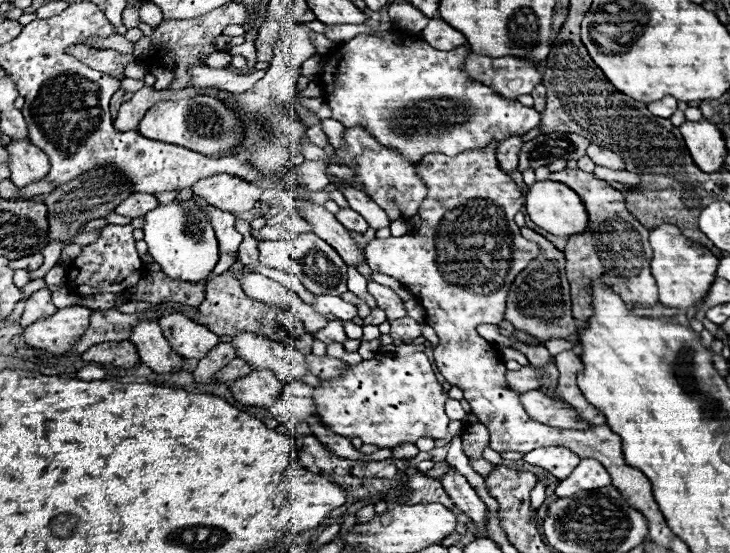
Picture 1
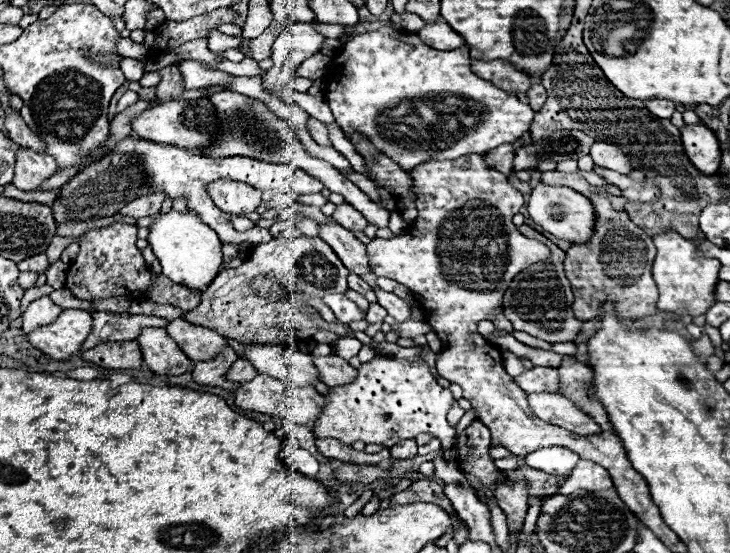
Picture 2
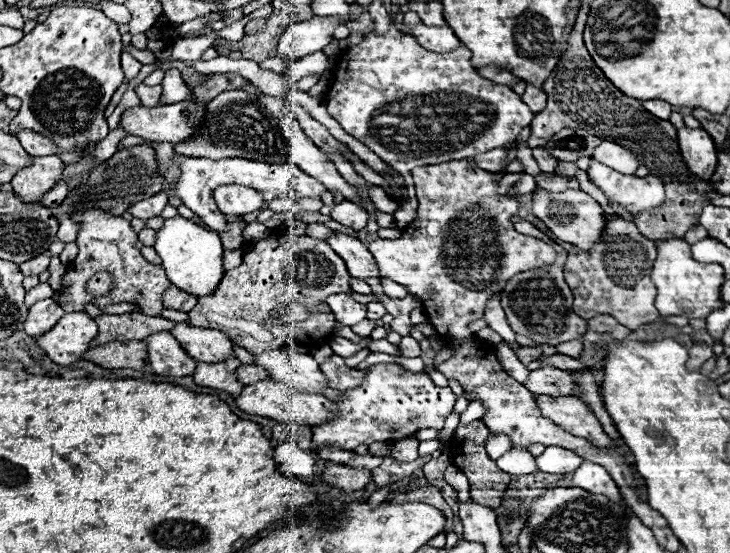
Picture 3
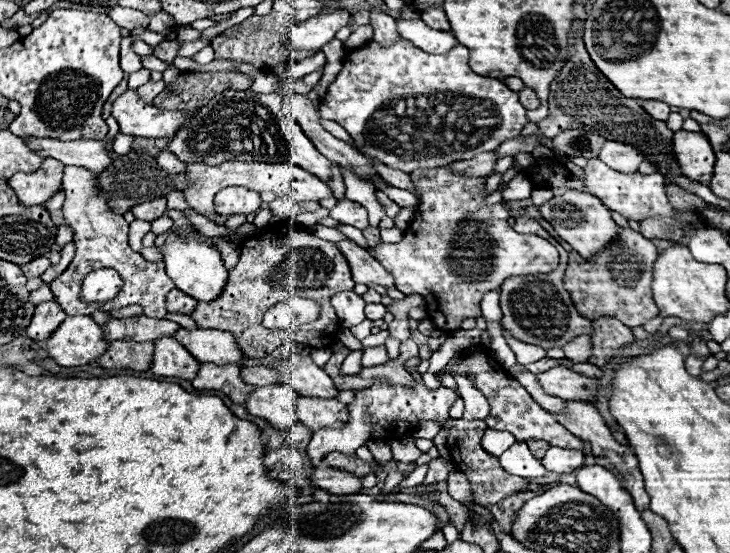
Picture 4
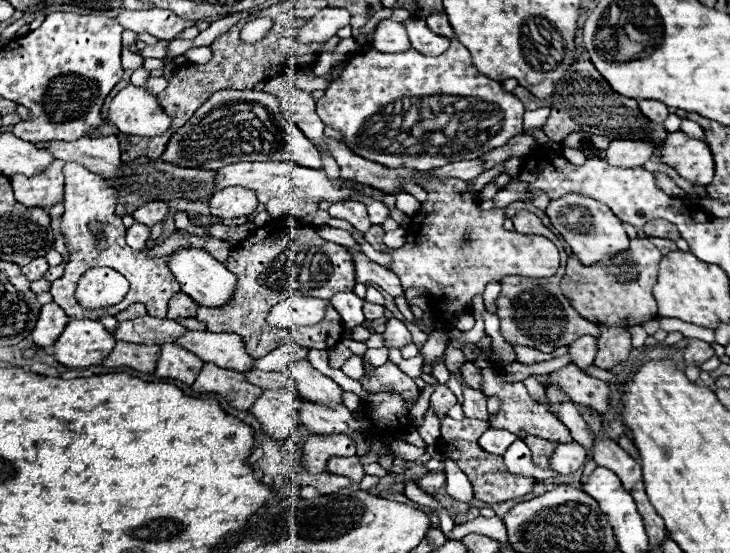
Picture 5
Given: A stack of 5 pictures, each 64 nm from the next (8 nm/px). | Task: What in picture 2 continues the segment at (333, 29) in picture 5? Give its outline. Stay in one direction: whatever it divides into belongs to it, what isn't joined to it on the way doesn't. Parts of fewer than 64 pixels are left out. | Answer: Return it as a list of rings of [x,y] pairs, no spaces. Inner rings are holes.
[[[296,22],[290,24],[272,44],[272,62],[274,66],[266,72],[262,80],[264,92],[272,94],[274,90],[286,88],[294,82],[296,68],[316,54],[324,42],[324,36],[320,36],[314,30],[314,22]]]

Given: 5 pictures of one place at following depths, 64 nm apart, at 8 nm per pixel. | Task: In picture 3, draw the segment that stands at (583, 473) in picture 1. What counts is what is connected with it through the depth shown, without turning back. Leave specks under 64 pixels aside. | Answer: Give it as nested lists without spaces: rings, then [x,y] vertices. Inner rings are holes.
[[[584,460],[580,464],[580,468],[574,472],[570,486],[588,490],[592,494],[606,494],[610,500],[616,500],[622,506],[626,506],[624,498],[618,492],[618,486],[614,484],[614,480],[610,478],[610,474],[600,464],[594,464],[594,462]]]

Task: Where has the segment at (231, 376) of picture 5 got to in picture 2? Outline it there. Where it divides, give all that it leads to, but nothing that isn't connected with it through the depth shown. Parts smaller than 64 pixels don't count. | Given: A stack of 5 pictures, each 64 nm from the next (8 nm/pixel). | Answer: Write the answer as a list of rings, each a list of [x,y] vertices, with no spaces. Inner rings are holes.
[[[224,346],[224,348],[218,352],[216,358],[196,362],[194,372],[192,372],[194,382],[206,384],[206,386],[220,386],[220,388],[226,388],[226,390],[236,390],[240,384],[228,382],[228,380],[224,378],[228,366],[234,364],[236,358],[238,358],[238,354],[236,354],[230,346]]]

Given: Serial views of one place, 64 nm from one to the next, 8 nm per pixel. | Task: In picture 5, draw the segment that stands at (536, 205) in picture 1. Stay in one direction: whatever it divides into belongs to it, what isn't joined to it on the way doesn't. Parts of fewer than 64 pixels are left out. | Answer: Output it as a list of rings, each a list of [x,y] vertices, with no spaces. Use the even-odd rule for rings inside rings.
[[[574,192],[566,194],[558,200],[550,200],[546,208],[546,216],[554,224],[554,228],[564,236],[564,240],[570,244],[572,252],[580,258],[580,262],[586,266],[600,262],[604,256],[614,256],[628,250],[628,236],[620,220],[612,214],[612,210],[606,204],[594,198],[580,196]]]

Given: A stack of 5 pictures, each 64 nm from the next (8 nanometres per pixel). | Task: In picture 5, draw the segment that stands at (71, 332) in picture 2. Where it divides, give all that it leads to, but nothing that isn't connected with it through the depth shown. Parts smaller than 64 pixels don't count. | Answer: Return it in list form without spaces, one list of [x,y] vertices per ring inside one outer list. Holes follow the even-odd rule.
[[[70,320],[52,346],[56,360],[70,368],[100,364],[112,352],[116,340],[96,320]]]

